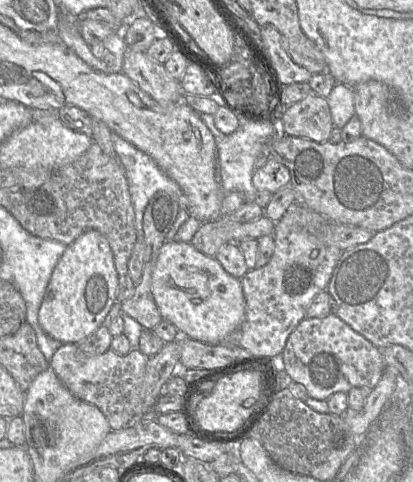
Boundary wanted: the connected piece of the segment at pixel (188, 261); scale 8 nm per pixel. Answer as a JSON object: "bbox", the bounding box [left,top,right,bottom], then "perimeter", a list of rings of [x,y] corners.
{"bbox":[151,240,246,345],"perimeter":[[[167,240],[159,250],[152,273],[151,291],[163,320],[172,323],[185,336],[210,345],[229,343],[229,336],[245,320],[246,302],[241,279],[230,275],[219,261],[197,250],[190,242]]]}

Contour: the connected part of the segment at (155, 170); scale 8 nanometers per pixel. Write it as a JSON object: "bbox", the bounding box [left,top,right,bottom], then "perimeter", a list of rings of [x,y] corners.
{"bbox":[111,131,181,237],"perimeter":[[[112,131],[111,139],[128,181],[137,237],[144,236],[143,216],[150,199],[158,191],[181,195],[181,189],[148,154]]]}

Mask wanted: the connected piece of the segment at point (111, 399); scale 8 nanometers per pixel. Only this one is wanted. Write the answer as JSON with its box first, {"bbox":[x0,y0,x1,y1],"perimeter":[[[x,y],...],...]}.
{"bbox":[49,343,148,430],"perimeter":[[[75,343],[62,344],[49,361],[51,368],[65,387],[77,398],[95,405],[106,417],[111,430],[120,430],[136,423],[146,415],[142,413],[142,383],[145,376],[148,356],[139,349],[130,350],[125,355],[120,355],[108,349],[106,352],[96,356],[83,354]]]}

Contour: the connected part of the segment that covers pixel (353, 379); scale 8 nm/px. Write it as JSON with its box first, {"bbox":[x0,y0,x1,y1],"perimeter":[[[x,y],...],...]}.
{"bbox":[281,313,386,400],"perimeter":[[[333,313],[326,317],[305,317],[288,337],[281,356],[287,376],[302,384],[309,397],[317,400],[327,400],[337,392],[348,393],[355,387],[373,389],[386,368],[380,350]]]}

